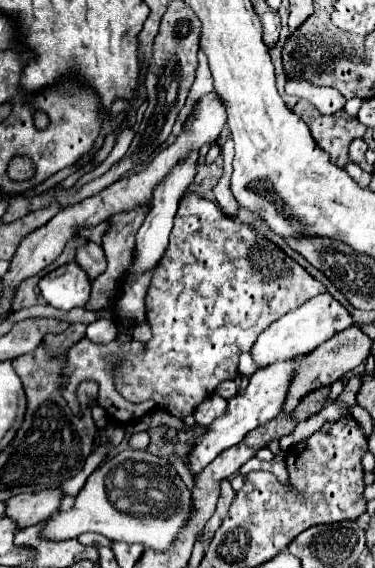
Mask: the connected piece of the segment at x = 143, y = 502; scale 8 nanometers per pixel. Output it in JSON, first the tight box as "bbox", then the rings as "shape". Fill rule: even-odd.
{"bbox":[40,450,192,550],"shape":[[[124,450],[90,474],[84,488],[76,496],[72,510],[68,512],[60,510],[58,514],[44,520],[40,536],[44,540],[70,540],[70,538],[78,538],[84,532],[96,532],[110,540],[120,540],[128,544],[138,542],[144,544],[146,548],[166,550],[178,538],[180,528],[186,524],[190,506],[192,506],[190,488],[186,488],[186,484],[178,478],[176,470],[168,464],[166,458],[152,456],[144,450]]]}

